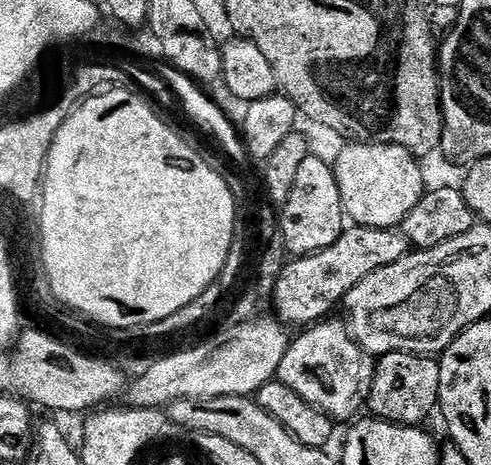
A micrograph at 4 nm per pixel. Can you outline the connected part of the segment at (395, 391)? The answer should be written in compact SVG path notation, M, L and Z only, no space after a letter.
M391 352L380 355L373 367L373 383L367 410L374 418L397 422L400 426L420 427L438 409L441 400L441 364L424 354Z

